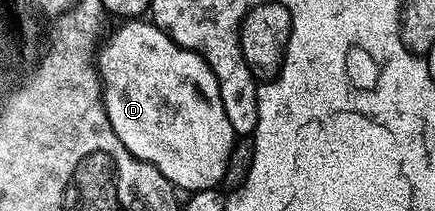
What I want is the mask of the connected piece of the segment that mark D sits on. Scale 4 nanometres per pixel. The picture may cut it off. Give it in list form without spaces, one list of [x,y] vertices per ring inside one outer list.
[[[130,19],[119,25],[122,26],[101,42],[96,53],[98,79],[102,83],[102,103],[106,108],[108,123],[112,123],[112,131],[116,131],[116,139],[120,139],[120,143],[124,143],[124,147],[128,147],[136,159],[156,166],[160,175],[174,184],[175,190],[186,189],[187,194],[192,194],[219,188],[228,173],[236,134],[232,123],[228,123],[212,67],[208,67],[199,53],[182,49],[170,38],[170,34],[158,29],[149,20]]]

